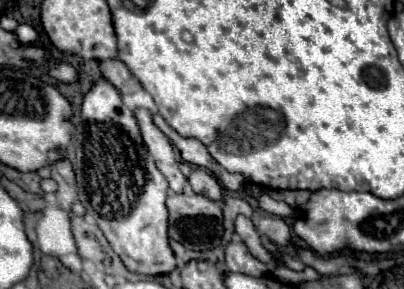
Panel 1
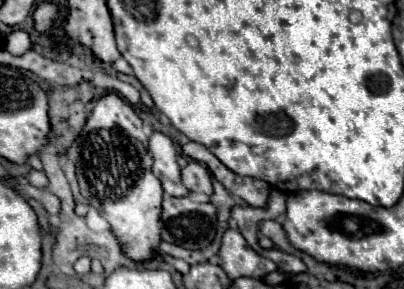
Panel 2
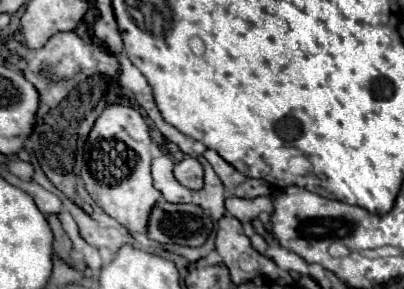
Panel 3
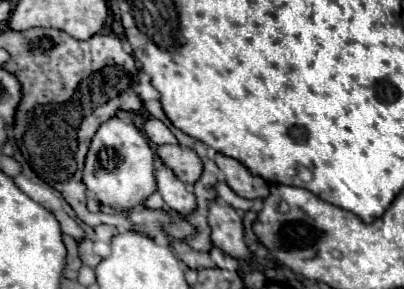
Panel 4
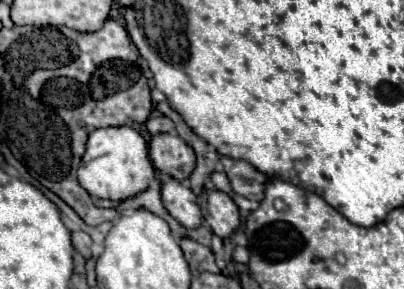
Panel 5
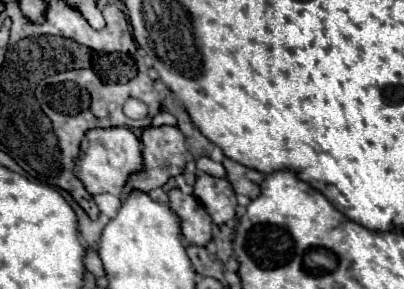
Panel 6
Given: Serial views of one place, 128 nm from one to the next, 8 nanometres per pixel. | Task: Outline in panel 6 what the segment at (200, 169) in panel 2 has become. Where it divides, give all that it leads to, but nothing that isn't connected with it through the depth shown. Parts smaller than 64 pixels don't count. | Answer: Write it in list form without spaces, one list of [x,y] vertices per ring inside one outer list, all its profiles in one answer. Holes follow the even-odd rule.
[[[150,126],[150,128],[146,128],[142,132],[142,170],[136,174],[130,174],[122,196],[126,196],[128,192],[133,190],[139,190],[146,192],[158,202],[167,203],[168,195],[162,191],[162,186],[168,182],[168,178],[174,178],[184,172],[186,160],[188,160],[186,140],[184,140],[184,134],[176,126],[160,126],[160,128]]]

